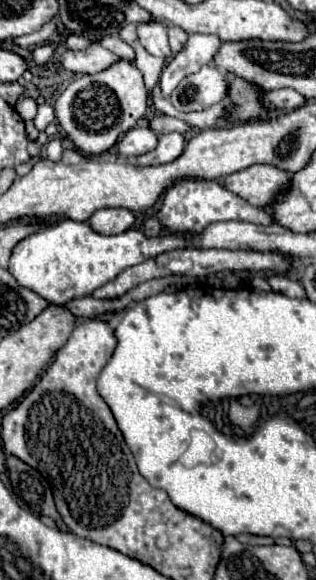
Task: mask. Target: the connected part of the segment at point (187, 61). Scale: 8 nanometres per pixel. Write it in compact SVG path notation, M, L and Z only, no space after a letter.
M193 33L189 35L187 45L183 47L183 51L179 51L165 67L163 67L163 75L159 81L159 87L163 91L163 95L171 95L171 91L179 85L179 81L183 77L187 77L189 73L199 71L199 67L211 63L215 51L219 49L221 39L217 35L203 35L203 33Z

